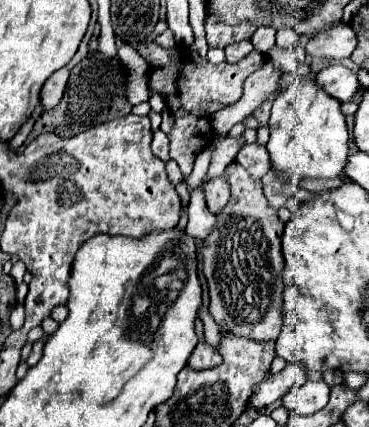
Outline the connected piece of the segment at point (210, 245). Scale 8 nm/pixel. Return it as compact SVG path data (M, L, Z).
M233 162L227 168L229 184L231 184L231 200L217 214L215 230L205 238L201 256L203 256L203 274L209 282L209 312L219 324L223 332L231 332L233 336L251 338L251 340L271 340L279 338L279 328L283 328L283 252L281 252L281 236L285 224L279 220L277 210L269 206L263 196L261 182L251 180L247 170Z

